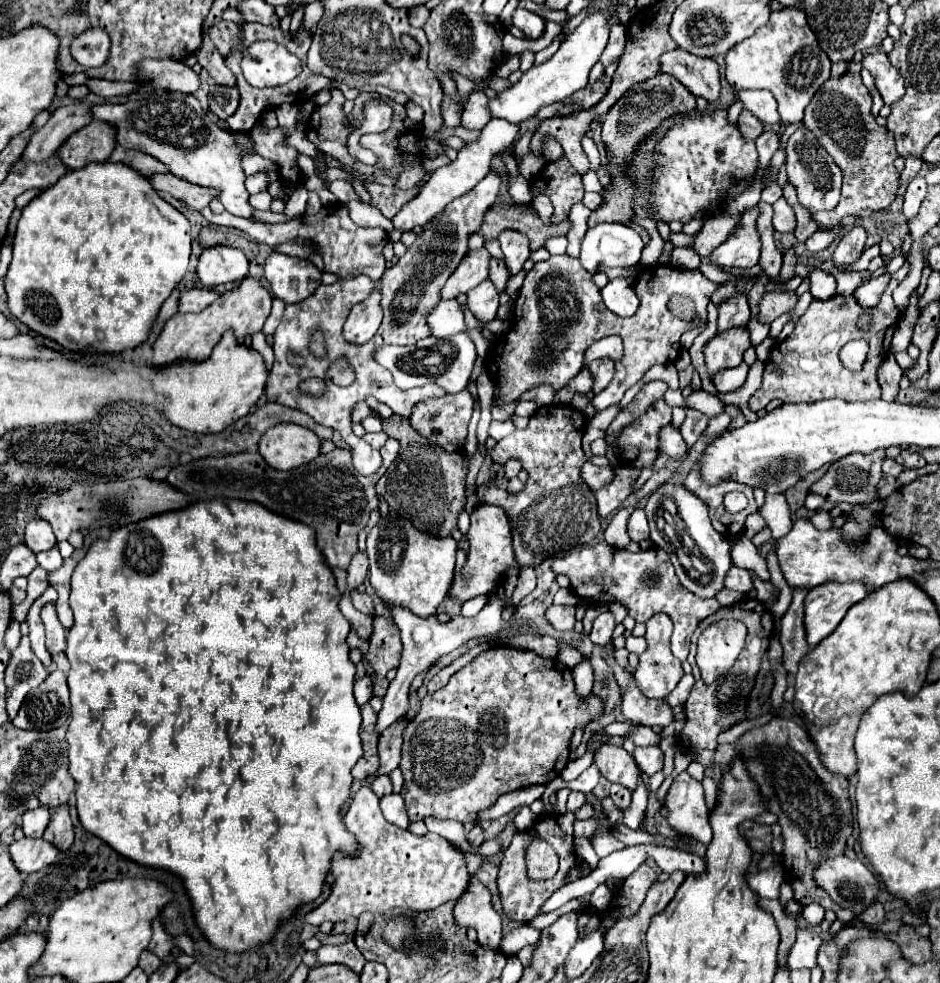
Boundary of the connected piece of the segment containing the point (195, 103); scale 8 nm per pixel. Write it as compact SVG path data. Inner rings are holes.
M161 92L161 94L153 94L153 96L145 96L141 100L129 100L125 104L101 104L101 106L91 106L91 116L93 120L101 120L107 122L115 128L115 138L117 144L125 146L125 148L133 148L145 154L151 154L153 158L157 158L159 162L163 162L171 174L175 174L177 178L207 186L207 188L215 188L219 190L219 200L225 206L227 212L231 212L233 216L241 216L241 218L251 218L253 216L253 208L249 206L249 192L245 190L245 172L241 168L241 158L239 158L239 150L235 150L235 140L233 134L229 132L229 128L221 128L215 120L211 120L199 100L191 94L179 94L179 92Z

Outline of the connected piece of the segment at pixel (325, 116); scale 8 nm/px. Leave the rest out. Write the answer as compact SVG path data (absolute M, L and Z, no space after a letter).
M329 86L331 102L325 106L317 106L307 124L307 136L317 146L319 152L325 152L337 158L341 164L359 170L359 162L347 152L347 136L353 128L343 126L343 104L345 96L339 88Z

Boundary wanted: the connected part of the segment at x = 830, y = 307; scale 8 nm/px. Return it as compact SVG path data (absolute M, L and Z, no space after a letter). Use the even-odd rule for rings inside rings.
M905 262L895 274L891 274L891 280L875 308L861 308L853 296L841 296L835 294L829 300L813 300L807 308L807 312L799 318L795 324L795 330L783 340L777 342L777 346L769 352L769 358L765 362L763 372L763 384L761 388L751 396L749 408L753 412L765 408L771 400L779 398L783 402L817 402L823 398L843 398L847 400L877 400L881 398L881 388L877 384L877 368L883 364L885 354L891 348L891 338L897 328L899 312L893 304L893 290L899 286L899 282L907 276L909 264ZM861 312L867 312L873 322L869 330L861 330L857 326L857 320ZM863 338L869 342L869 354L863 364L861 372L847 370L839 360L839 350L849 340Z

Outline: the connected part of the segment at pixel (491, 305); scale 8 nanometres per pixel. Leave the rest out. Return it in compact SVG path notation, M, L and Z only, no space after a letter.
M491 280L475 286L475 290L471 290L467 294L467 300L469 300L469 308L475 314L475 318L479 320L479 324L495 320L495 314L499 308L499 292L495 290Z

